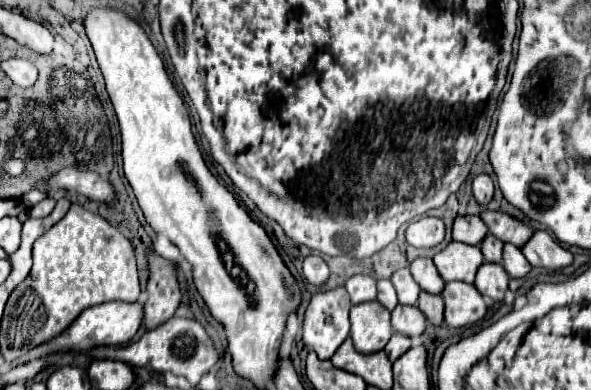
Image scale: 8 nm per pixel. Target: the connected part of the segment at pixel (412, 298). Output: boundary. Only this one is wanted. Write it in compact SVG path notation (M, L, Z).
M400 268L392 274L392 284L398 292L398 302L400 304L410 304L414 306L416 300L418 300L418 294L420 294L420 286L416 284L416 280L412 278L410 270L408 268Z

